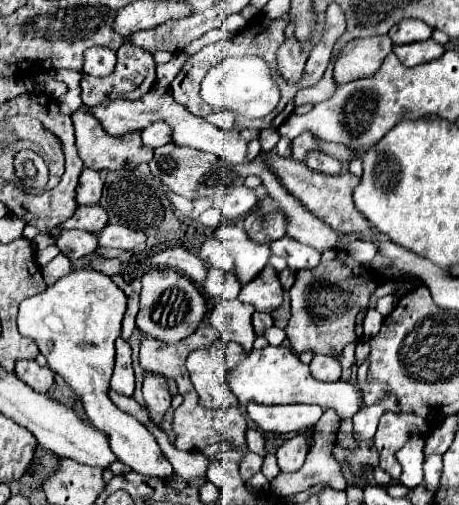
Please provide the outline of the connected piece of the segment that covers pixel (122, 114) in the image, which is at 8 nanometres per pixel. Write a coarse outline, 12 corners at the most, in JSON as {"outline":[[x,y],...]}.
{"outline":[[169,89],[87,107],[109,135],[173,127],[173,143],[247,161],[247,141],[191,115]]}

